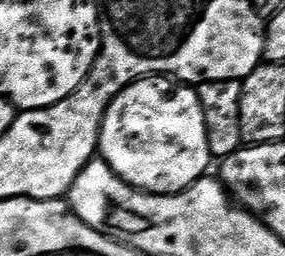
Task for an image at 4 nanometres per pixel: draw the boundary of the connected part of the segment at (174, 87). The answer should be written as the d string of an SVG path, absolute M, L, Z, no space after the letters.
M147 76L144 80L137 80L131 86L127 86L111 102L111 106L105 112L105 117L101 123L101 139L99 141L99 156L105 163L115 170L119 178L123 178L132 188L137 188L140 192L154 192L156 196L173 196L177 192L186 192L195 181L202 179L211 163L209 147L207 146L207 126L203 122L203 106L197 97L196 87L182 84L168 76Z

